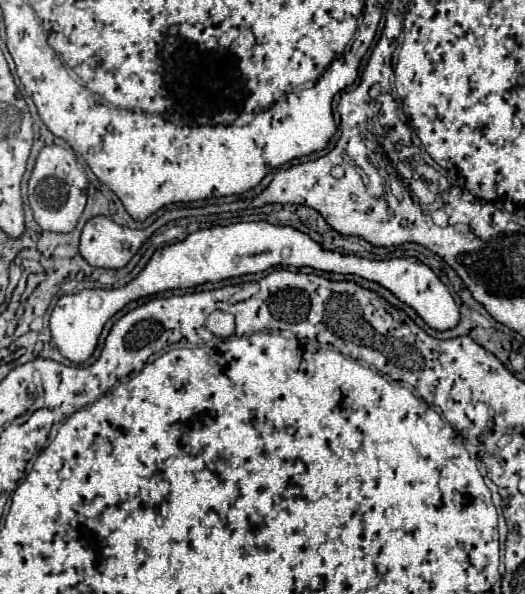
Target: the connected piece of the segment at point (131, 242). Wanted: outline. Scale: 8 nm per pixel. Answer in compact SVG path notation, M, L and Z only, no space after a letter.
M172 209L172 211L166 211L160 219L156 219L150 227L146 229L128 229L128 227L122 227L122 225L116 225L112 219L108 217L92 217L84 229L82 229L82 237L80 237L80 255L94 267L106 267L106 269L120 269L124 267L130 259L132 259L132 253L136 253L142 243L156 231L160 229L162 225L170 223L170 221L176 221L176 219L182 219L182 217L190 217L190 215L202 215L200 209Z

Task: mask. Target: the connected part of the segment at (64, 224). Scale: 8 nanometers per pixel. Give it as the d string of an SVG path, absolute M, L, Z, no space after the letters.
M58 145L44 147L36 159L32 177L28 181L28 199L30 199L30 207L34 211L36 223L44 231L54 231L54 233L74 231L86 205L86 185L88 185L88 179L80 169L74 153Z

